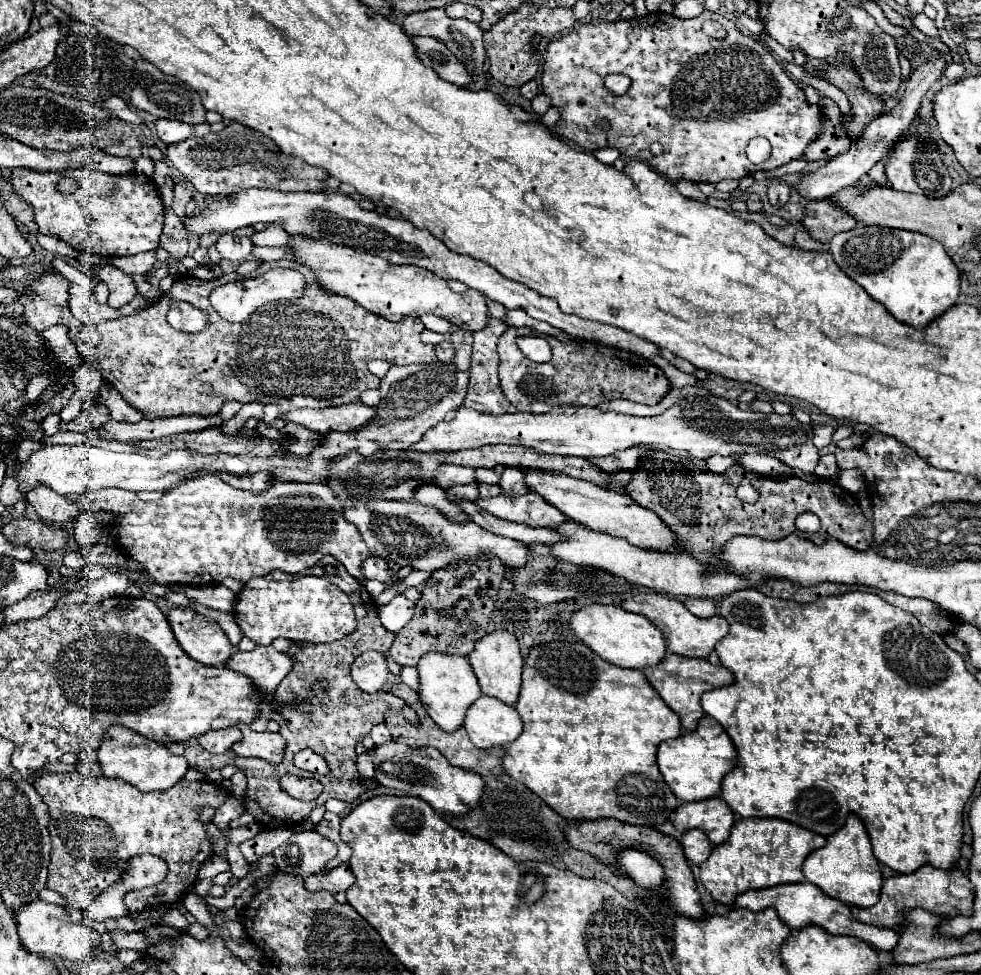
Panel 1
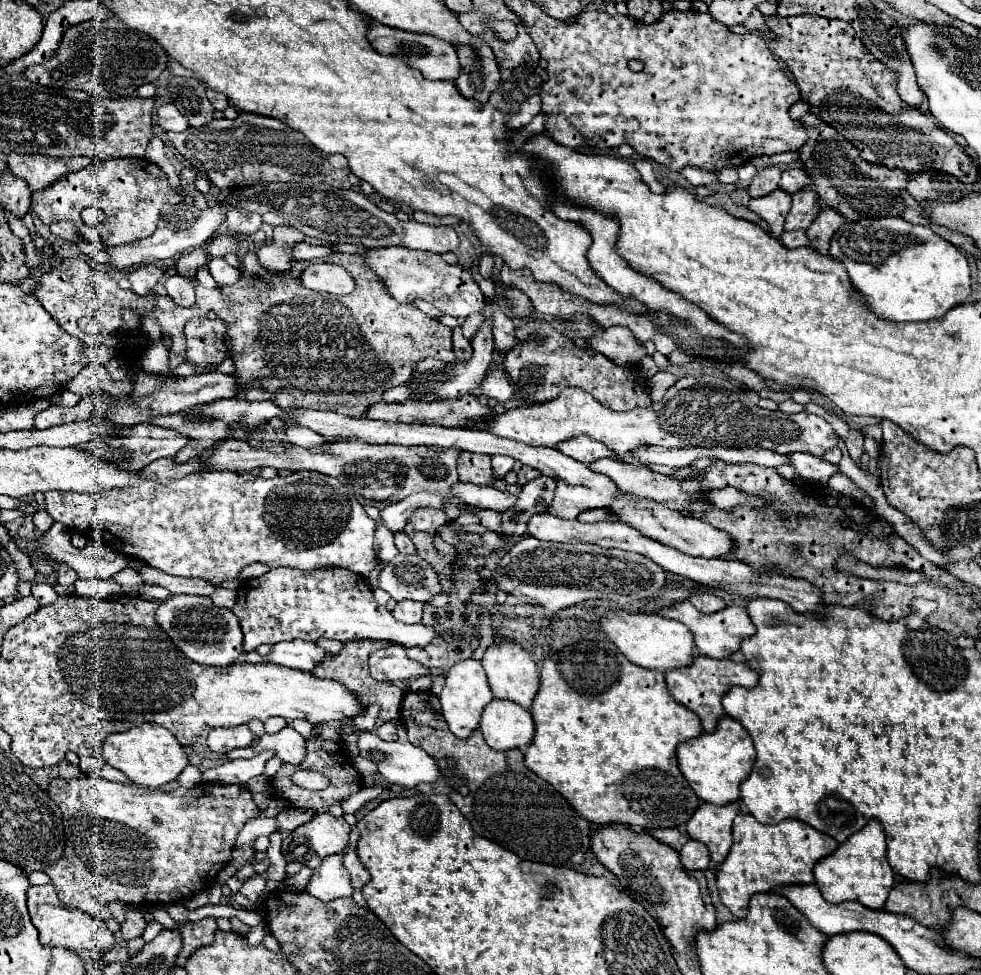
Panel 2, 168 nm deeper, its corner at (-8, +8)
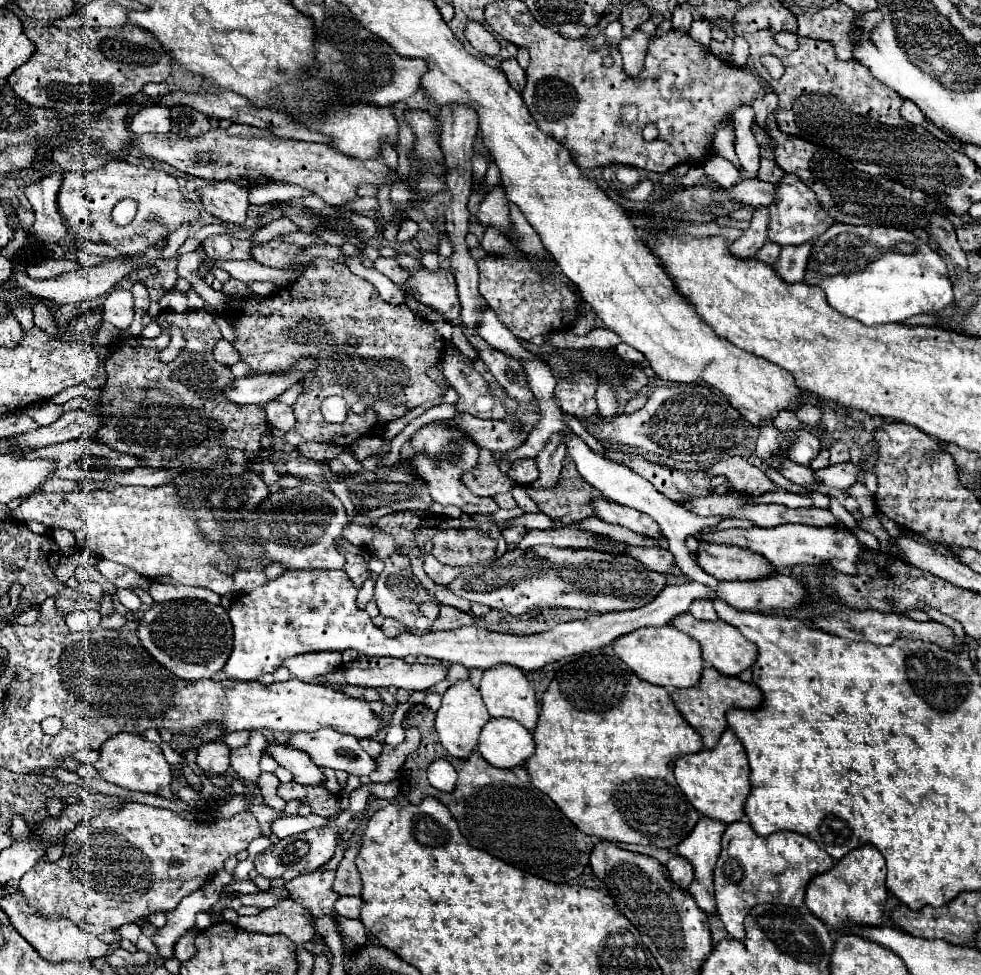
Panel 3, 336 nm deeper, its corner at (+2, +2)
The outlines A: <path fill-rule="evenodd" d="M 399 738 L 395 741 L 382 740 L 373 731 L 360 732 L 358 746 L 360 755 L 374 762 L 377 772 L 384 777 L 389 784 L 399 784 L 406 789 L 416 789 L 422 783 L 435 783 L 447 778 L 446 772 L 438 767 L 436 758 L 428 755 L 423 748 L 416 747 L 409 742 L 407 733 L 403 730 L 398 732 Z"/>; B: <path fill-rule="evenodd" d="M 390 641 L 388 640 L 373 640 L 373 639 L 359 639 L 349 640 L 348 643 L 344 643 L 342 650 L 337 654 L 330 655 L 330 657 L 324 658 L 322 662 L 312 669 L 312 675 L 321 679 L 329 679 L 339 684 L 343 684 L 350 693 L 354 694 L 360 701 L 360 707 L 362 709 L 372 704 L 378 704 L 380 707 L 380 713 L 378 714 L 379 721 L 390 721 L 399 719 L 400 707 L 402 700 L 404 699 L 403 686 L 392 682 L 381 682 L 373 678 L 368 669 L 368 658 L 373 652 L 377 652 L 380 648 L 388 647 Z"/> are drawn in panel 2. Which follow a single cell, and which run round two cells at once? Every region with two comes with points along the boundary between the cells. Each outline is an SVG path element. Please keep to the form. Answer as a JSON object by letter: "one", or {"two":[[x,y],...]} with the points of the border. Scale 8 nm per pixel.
{"A":"one","B":"one"}

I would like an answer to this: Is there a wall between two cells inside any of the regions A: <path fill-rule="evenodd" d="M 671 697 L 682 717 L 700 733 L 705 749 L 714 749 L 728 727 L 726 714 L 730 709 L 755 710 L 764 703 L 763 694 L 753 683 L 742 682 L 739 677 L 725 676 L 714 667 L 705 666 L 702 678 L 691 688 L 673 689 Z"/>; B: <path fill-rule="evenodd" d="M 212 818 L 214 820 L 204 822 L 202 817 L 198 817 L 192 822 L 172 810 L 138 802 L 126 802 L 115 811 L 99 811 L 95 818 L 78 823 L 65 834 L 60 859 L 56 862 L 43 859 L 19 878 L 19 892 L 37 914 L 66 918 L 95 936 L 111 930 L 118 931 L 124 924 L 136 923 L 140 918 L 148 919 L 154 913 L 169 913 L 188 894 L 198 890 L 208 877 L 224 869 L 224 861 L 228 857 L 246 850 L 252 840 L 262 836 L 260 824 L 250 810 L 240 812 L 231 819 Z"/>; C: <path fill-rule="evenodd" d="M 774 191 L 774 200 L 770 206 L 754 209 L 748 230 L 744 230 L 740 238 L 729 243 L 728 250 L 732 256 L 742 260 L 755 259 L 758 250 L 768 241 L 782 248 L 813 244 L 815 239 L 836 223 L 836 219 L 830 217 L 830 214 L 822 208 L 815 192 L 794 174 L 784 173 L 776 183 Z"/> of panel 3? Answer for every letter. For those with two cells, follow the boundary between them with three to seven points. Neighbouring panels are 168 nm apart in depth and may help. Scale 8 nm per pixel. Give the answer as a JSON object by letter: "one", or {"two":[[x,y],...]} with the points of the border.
{"A":"one","B":"one","C":{"two":[[767,207],[768,223],[766,237],[768,240]]}}

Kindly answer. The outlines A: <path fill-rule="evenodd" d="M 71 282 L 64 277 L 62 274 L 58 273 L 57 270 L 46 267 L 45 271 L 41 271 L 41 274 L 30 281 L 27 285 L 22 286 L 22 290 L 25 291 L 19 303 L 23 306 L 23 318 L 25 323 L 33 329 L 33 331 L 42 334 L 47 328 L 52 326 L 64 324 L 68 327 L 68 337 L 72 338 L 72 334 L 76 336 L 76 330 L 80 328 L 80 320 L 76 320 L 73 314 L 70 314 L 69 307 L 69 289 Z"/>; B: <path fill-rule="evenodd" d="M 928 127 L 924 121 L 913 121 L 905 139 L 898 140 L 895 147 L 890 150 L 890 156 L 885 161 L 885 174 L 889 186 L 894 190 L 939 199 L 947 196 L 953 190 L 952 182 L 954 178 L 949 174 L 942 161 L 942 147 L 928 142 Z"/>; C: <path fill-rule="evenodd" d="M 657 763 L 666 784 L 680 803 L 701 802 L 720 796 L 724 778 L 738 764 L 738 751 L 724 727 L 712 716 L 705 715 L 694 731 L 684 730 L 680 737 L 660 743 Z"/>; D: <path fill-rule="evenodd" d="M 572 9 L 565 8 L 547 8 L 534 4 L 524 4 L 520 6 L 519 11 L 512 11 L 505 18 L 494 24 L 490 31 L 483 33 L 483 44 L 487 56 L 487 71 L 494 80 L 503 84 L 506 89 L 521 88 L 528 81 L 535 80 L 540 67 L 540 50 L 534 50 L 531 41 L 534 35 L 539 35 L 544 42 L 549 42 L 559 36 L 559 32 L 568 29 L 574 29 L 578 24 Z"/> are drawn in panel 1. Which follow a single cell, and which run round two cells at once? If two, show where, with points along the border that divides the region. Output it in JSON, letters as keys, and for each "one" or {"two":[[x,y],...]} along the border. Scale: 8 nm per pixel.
{"A":"one","B":"one","C":"one","D":"one"}

